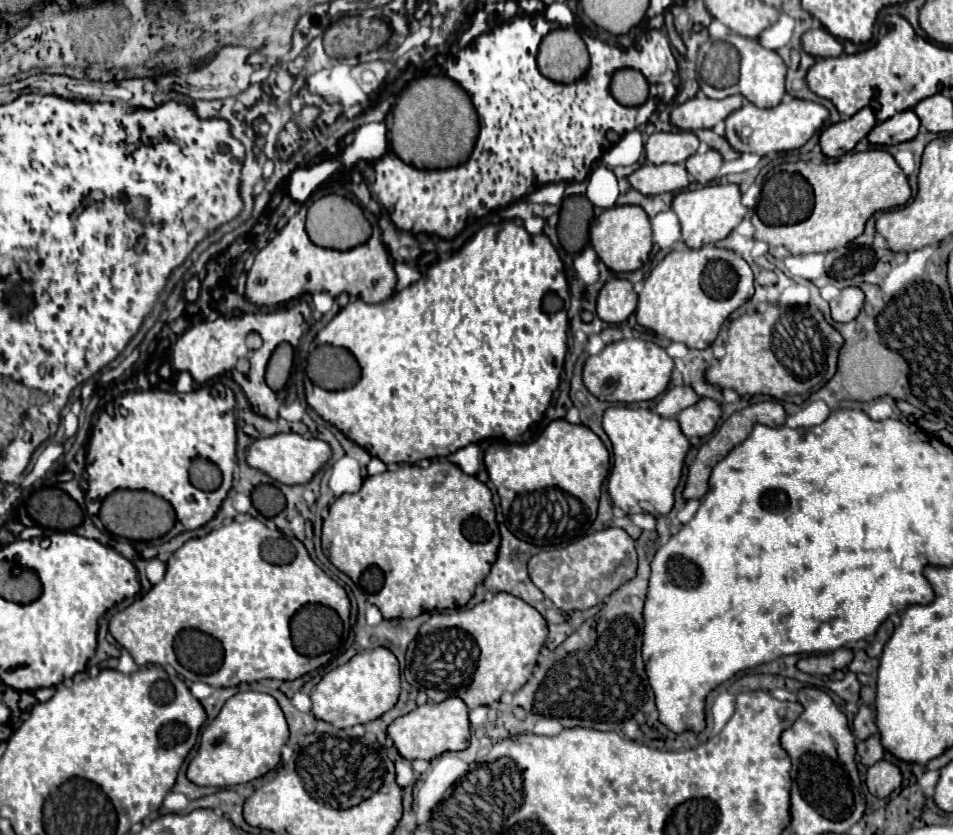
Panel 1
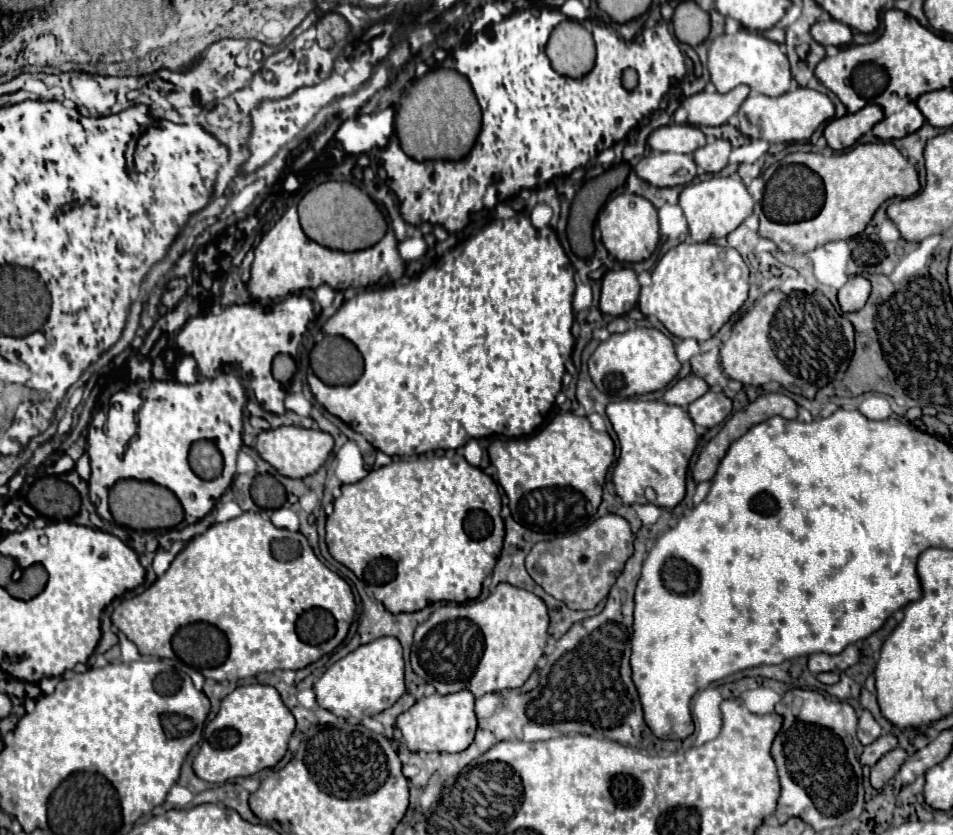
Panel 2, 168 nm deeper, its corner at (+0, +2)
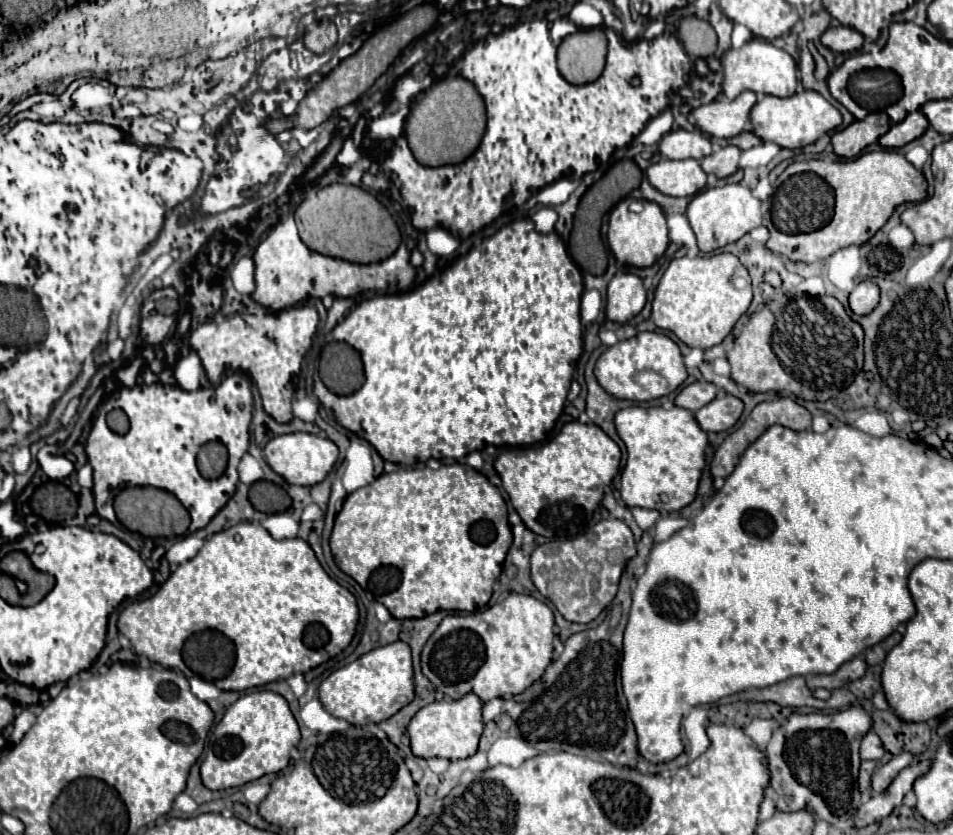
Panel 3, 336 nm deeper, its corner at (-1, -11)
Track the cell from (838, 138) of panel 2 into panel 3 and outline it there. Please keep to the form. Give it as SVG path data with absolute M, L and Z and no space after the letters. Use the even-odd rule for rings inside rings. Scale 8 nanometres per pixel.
M869 113L861 121L853 121L849 127L833 133L831 145L835 155L843 159L857 157L867 145L877 141L883 133L887 133L891 121L885 113Z

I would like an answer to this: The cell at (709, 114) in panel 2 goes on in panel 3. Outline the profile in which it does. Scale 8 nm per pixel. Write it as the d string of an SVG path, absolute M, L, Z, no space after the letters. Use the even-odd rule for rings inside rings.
M743 91L737 99L729 101L713 101L707 105L701 105L693 111L695 125L711 137L729 139L743 131L745 123L749 121L749 111L755 105L757 97L753 91Z

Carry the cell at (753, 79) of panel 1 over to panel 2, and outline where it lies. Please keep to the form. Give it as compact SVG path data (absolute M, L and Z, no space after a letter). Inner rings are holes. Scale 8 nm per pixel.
M738 30L736 34L718 36L708 48L708 70L718 92L728 92L738 84L746 84L752 90L766 96L780 96L790 88L790 62L774 40L750 30Z

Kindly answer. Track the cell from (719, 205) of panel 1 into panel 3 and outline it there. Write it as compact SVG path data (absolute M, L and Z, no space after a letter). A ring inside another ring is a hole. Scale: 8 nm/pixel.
M739 183L711 187L711 189L699 191L691 199L691 203L687 205L687 219L697 237L699 249L703 253L711 253L715 249L723 249L725 245L739 241L751 229L759 227L761 225L761 203L759 199L751 195L749 187L743 187Z

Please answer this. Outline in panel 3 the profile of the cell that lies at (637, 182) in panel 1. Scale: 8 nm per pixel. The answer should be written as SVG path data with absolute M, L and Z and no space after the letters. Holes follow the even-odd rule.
M661 159L659 163L653 163L645 171L645 175L647 181L657 191L671 197L695 195L705 187L707 181L707 175L703 173L701 165L695 159L681 159L681 161Z

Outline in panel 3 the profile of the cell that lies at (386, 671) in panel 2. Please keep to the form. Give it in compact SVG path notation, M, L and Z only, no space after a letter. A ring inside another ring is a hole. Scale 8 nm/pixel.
M395 641L385 647L373 649L361 655L357 661L333 671L319 687L319 701L337 719L351 725L363 725L363 721L381 723L393 717L399 709L413 699L413 667L409 645Z

